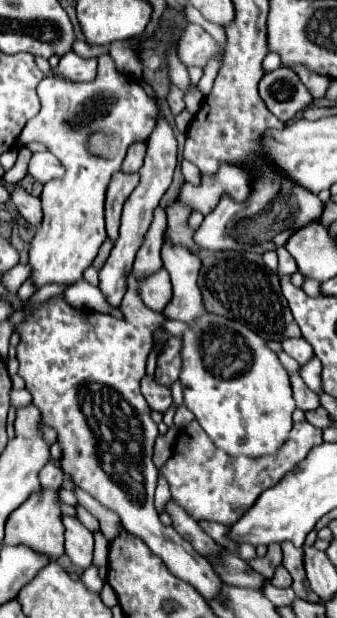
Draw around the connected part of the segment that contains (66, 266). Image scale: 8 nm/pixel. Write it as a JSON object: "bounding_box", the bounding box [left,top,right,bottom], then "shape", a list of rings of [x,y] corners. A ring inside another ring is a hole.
{"bounding_box":[20,54,156,286],"shape":[[[110,54],[98,56],[98,76],[92,82],[68,82],[60,78],[44,78],[38,86],[42,108],[20,134],[20,144],[40,142],[44,144],[64,166],[64,176],[44,184],[42,208],[44,220],[38,226],[32,248],[30,266],[32,282],[44,286],[48,282],[74,284],[82,280],[82,272],[94,262],[100,246],[106,240],[104,230],[104,200],[106,188],[114,172],[126,156],[126,150],[134,142],[146,142],[156,126],[156,104],[146,96],[140,84],[120,72]],[[94,132],[118,134],[120,150],[112,158],[92,156],[88,150],[88,136]]]}

